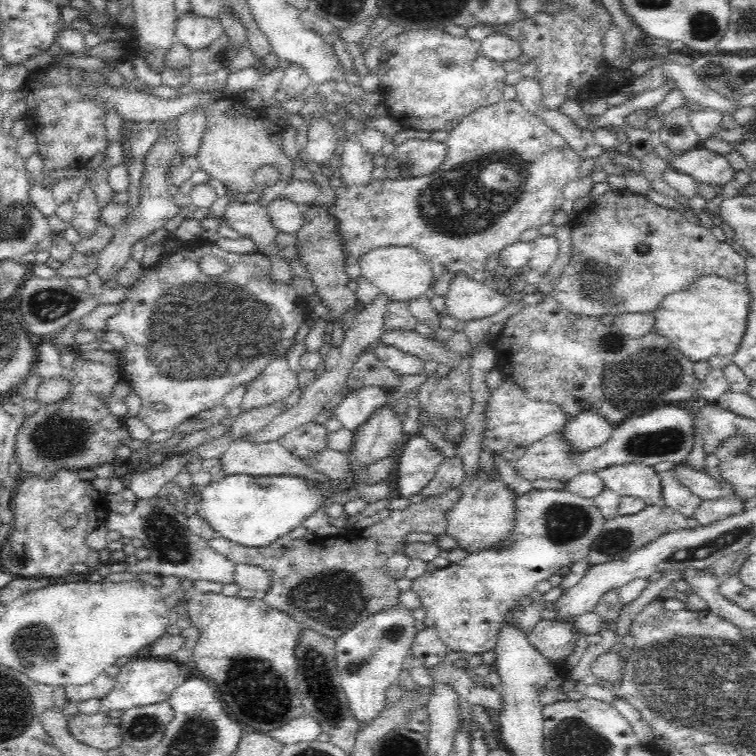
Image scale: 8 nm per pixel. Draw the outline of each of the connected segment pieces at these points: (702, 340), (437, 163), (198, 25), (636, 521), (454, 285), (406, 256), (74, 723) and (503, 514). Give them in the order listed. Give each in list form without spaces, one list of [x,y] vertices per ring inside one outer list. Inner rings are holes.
[[[703,276],[694,280],[684,290],[678,290],[667,296],[655,310],[655,323],[653,332],[662,335],[670,341],[670,344],[678,349],[691,361],[700,362],[708,360],[712,356],[730,356],[738,350],[746,327],[746,316],[750,312],[750,291],[745,284],[734,282],[721,276]]]
[[[408,140],[395,146],[394,152],[387,156],[386,172],[388,178],[420,178],[434,174],[444,162],[448,150],[446,144],[429,140]]]
[[[188,11],[179,14],[175,26],[176,42],[190,50],[210,46],[225,32],[218,18],[204,18]]]
[[[646,505],[640,512],[633,515],[618,515],[612,520],[606,521],[600,536],[593,542],[591,551],[588,553],[587,560],[591,564],[599,565],[606,561],[622,559],[628,553],[650,544],[659,536],[680,530],[683,528],[694,528],[698,526],[694,517],[686,518],[684,515],[672,510],[668,506]]]
[[[455,273],[444,297],[445,312],[465,322],[492,316],[510,303],[508,295],[464,273]]]
[[[388,246],[370,250],[364,254],[358,263],[361,275],[378,290],[386,295],[390,301],[414,300],[424,296],[430,296],[432,284],[434,284],[430,263],[420,252],[408,246]]]
[[[101,709],[93,716],[80,712],[67,722],[68,733],[86,746],[106,752],[122,744],[122,732],[119,727],[110,724],[107,710]]]
[[[497,469],[493,477],[488,477],[482,470],[473,477],[468,475],[460,483],[458,490],[461,495],[445,516],[447,535],[454,538],[458,547],[466,550],[468,554],[486,548],[498,548],[502,538],[508,538],[514,528],[516,493],[508,488]]]

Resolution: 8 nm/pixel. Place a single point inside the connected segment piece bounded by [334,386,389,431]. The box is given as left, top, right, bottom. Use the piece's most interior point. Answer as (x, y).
(358, 406)

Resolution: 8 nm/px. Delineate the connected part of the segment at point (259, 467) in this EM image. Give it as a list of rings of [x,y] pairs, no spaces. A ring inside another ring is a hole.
[[[234,441],[228,450],[221,452],[220,459],[223,471],[226,475],[249,474],[250,476],[298,476],[307,480],[325,484],[328,481],[326,475],[316,473],[310,469],[302,459],[296,458],[289,450],[280,445],[278,441],[256,443],[250,441]]]

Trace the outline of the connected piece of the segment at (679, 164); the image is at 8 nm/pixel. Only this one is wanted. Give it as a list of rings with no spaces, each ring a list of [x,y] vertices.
[[[702,145],[692,148],[690,152],[682,152],[680,156],[674,154],[669,161],[669,168],[688,174],[699,184],[724,187],[735,174],[726,157],[706,150]]]

